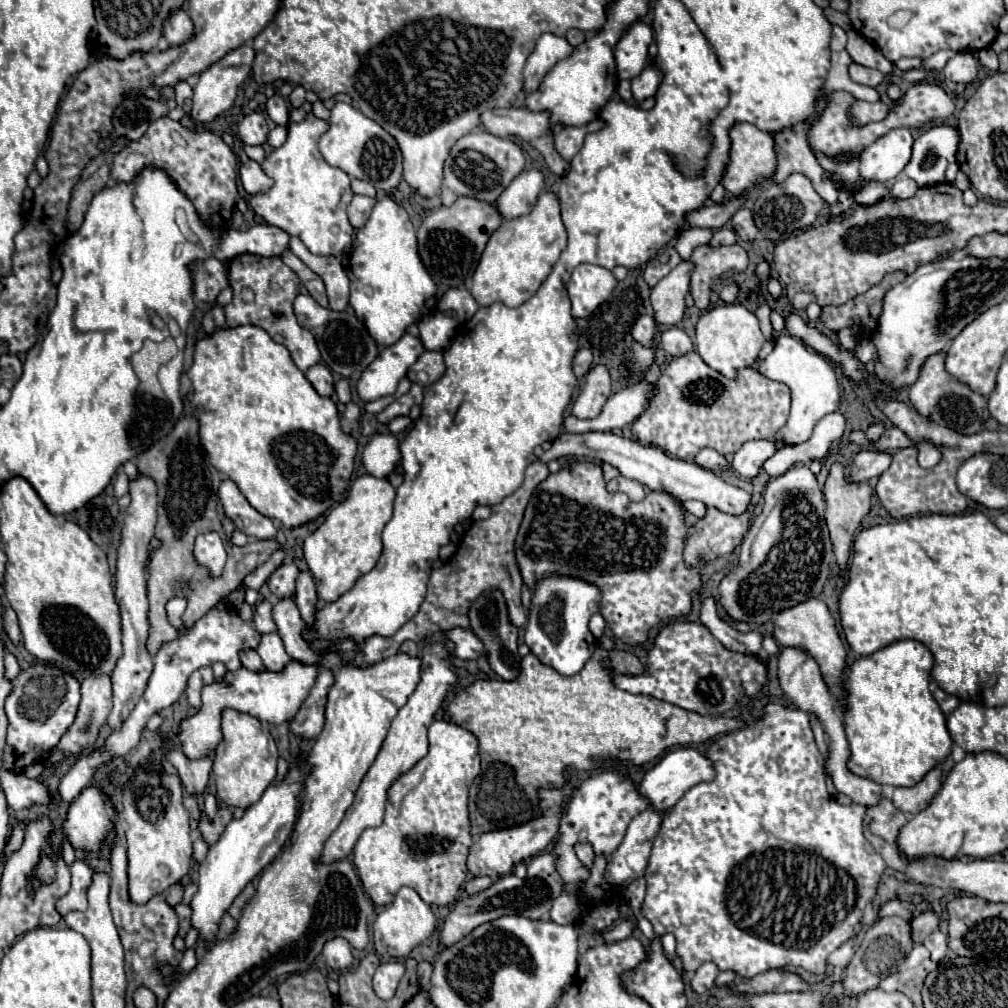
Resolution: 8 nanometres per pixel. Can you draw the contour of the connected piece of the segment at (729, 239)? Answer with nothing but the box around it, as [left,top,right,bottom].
[710,228,738,246]

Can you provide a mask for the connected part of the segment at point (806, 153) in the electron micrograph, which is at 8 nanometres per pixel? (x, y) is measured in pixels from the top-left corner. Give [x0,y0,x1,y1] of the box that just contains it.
[774,124,838,204]

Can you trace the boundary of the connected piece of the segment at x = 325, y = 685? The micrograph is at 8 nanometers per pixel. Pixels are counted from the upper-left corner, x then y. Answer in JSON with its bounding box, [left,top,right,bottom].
[290,672,332,740]

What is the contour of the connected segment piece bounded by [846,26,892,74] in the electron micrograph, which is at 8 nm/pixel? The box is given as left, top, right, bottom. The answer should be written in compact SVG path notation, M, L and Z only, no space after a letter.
M850 26L850 30L846 30L846 34L848 34L846 50L848 50L850 58L856 64L868 64L870 68L876 68L876 70L880 70L884 74L892 72L892 62L886 60L882 56L882 52L878 48L874 48L864 36L860 36L858 32L854 32L852 26Z

